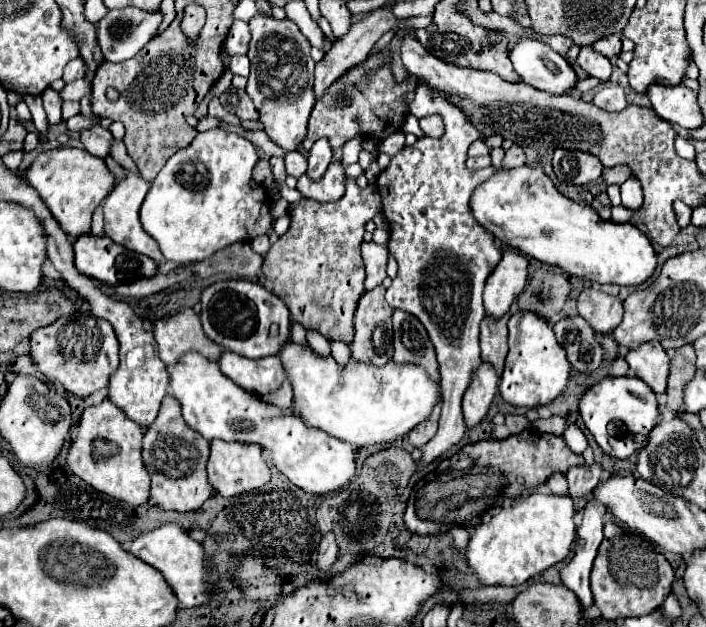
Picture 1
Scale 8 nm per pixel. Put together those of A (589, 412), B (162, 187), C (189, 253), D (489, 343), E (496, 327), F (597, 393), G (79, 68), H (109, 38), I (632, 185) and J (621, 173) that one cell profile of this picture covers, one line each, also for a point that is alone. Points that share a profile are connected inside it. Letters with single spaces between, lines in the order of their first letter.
A F
B C
D E
G
H
I
J

